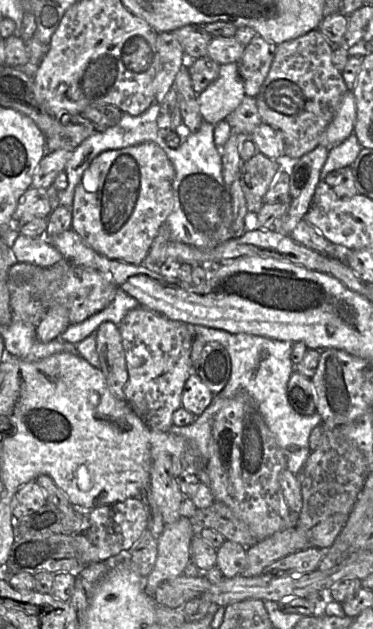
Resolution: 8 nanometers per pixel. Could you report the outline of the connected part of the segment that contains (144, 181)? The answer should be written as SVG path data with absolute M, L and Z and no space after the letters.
M153 142L103 151L93 159L75 188L71 229L97 253L112 260L141 265L159 228L173 209L174 178L172 163L164 150Z

